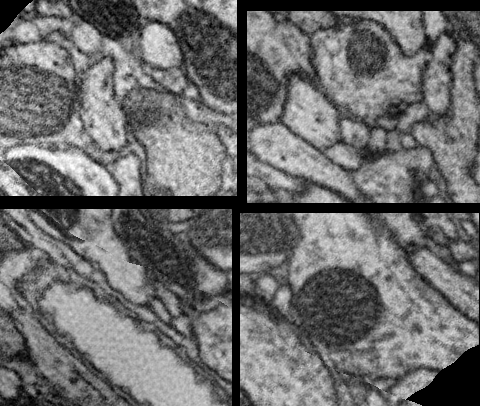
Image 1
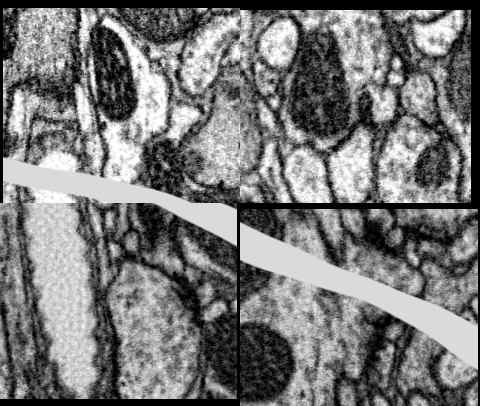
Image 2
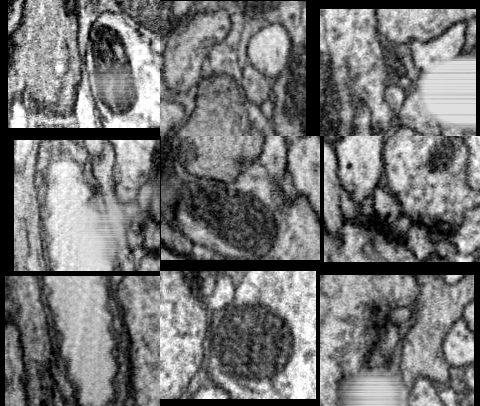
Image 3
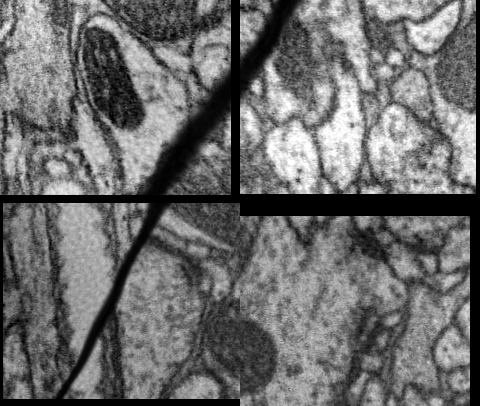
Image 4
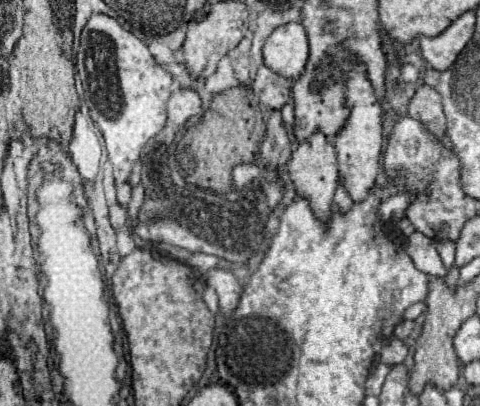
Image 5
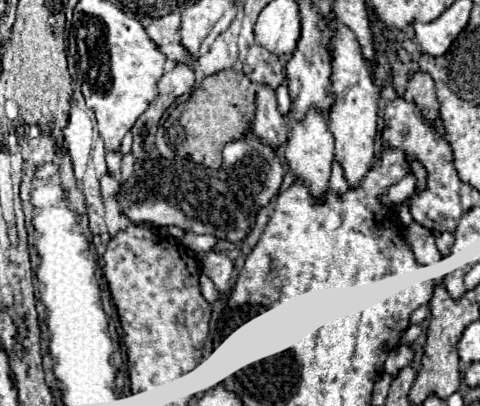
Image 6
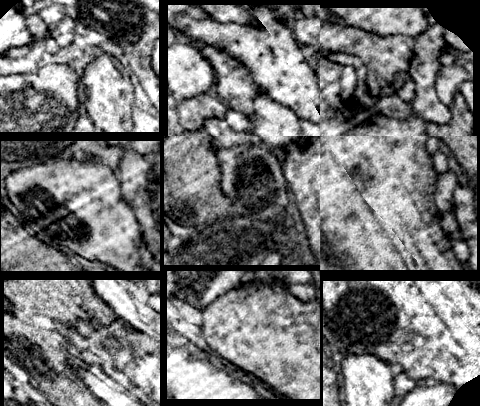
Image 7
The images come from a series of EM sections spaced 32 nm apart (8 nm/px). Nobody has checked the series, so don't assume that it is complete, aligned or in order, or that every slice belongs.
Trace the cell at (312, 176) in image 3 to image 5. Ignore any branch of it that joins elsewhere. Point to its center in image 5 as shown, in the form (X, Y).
(314, 169)

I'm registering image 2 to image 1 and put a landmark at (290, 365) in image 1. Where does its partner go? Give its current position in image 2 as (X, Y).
(168, 349)

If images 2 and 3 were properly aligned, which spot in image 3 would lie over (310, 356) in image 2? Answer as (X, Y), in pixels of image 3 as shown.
(311, 335)

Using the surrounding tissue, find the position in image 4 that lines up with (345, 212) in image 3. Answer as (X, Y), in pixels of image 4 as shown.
(320, 228)

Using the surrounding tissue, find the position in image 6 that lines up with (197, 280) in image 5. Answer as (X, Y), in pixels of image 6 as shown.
(190, 264)

